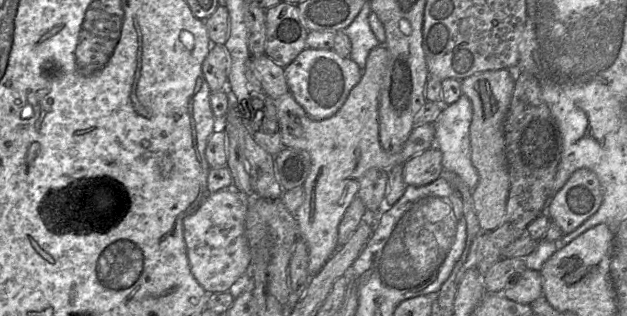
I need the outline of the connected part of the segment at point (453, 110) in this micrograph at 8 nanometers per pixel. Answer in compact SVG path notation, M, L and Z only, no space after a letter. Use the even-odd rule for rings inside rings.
M460 98L447 106L434 123L435 145L442 152L442 166L454 172L473 190L478 183L478 173L471 162L470 124L472 104L469 98Z

